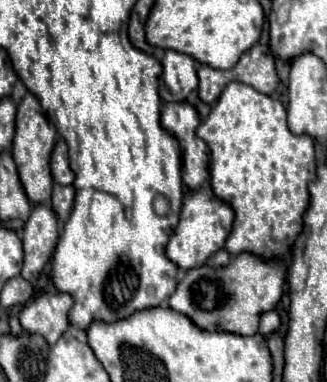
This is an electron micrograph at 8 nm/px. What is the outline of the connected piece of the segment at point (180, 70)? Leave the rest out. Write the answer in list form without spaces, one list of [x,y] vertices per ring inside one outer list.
[[[165,51],[159,97],[163,101],[181,103],[193,89],[197,89],[195,61],[189,55],[183,55],[177,51]]]

